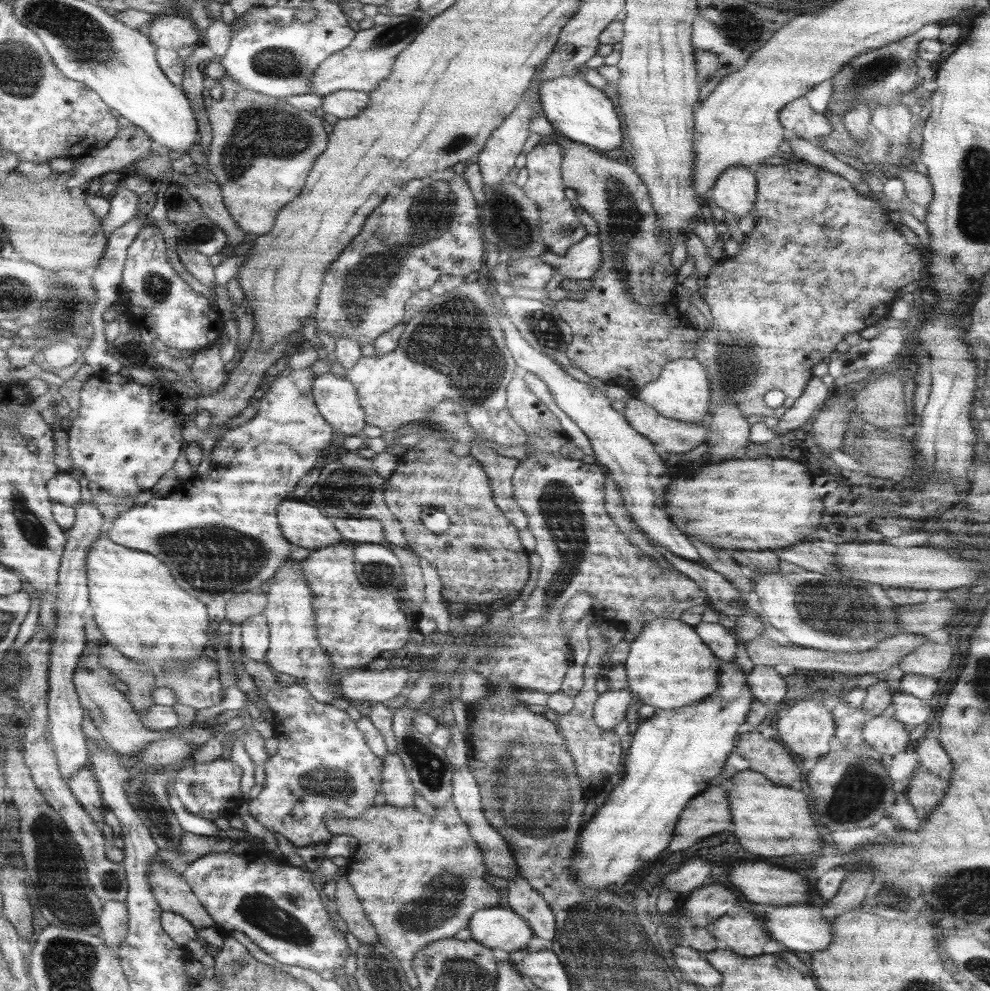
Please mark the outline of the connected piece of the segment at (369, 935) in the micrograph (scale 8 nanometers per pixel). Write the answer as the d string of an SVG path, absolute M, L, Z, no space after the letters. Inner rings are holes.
M343 876L338 878L334 900L340 918L347 924L349 932L358 938L362 945L375 945L379 942L374 925L367 919L362 902Z

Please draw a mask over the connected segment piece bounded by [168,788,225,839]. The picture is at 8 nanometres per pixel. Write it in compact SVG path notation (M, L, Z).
M170 788L168 796L172 813L176 816L182 831L199 836L225 838L225 832L220 830L220 828L218 828L218 826L216 826L209 818L205 819L192 814L192 812L188 812L174 789Z

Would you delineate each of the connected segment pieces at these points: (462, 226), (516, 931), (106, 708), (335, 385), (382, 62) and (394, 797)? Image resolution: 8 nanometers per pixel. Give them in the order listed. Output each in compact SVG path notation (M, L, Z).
M452 167L440 172L434 172L432 176L426 176L422 180L412 180L412 182L404 184L404 188L394 188L392 194L388 194L386 200L380 204L380 208L376 208L376 212L372 216L368 216L368 220L366 220L362 232L356 236L356 240L352 240L352 244L342 252L342 256L339 256L334 261L334 264L325 272L326 278L324 278L324 282L322 283L322 290L320 290L317 309L314 314L316 331L328 334L335 341L338 341L338 338L352 338L352 341L356 341L360 347L373 343L384 332L388 332L388 330L403 322L405 304L412 294L419 290L429 290L442 274L467 277L472 272L478 272L482 266L484 253L489 250L489 246L486 246L486 242L483 239L481 219L478 214L480 214L480 206L476 203L467 180L463 176L458 176Z
M500 906L476 911L467 929L472 940L511 955L526 953L527 944L533 937L532 929L521 916Z
M101 638L89 651L83 651L73 676L73 683L82 708L97 726L105 744L130 763L134 757L139 757L139 752L147 744L160 739L161 732L152 731L140 722L139 714L134 710L128 697L114 687L116 678L112 671L101 667L100 651L105 645L106 642Z
M326 372L313 379L312 397L318 413L334 429L346 435L360 435L365 414L358 394L349 388L349 381Z
M419 9L404 16L393 16L390 23L360 29L352 42L320 63L309 80L309 93L326 96L340 90L369 93L381 80L387 79L396 56L403 51L434 16Z
M388 753L383 760L381 793L385 802L398 808L414 806L417 790L408 778L405 766L397 754Z

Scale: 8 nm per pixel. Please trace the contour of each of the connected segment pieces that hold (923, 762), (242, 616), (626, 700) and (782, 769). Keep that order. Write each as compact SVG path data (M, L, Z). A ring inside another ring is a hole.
M920 738L917 742L915 751L919 756L920 768L948 779L953 769L952 761L939 739Z
M259 588L234 595L226 603L225 618L233 625L242 625L250 616L263 614L267 596Z
M628 688L626 690L608 689L600 693L594 706L594 719L599 729L613 730L626 718L626 710L634 701L634 693Z
M747 732L737 737L735 749L742 758L749 762L749 769L759 772L774 784L798 786L802 778L799 762L793 754L782 744L772 739L764 739L758 732Z

